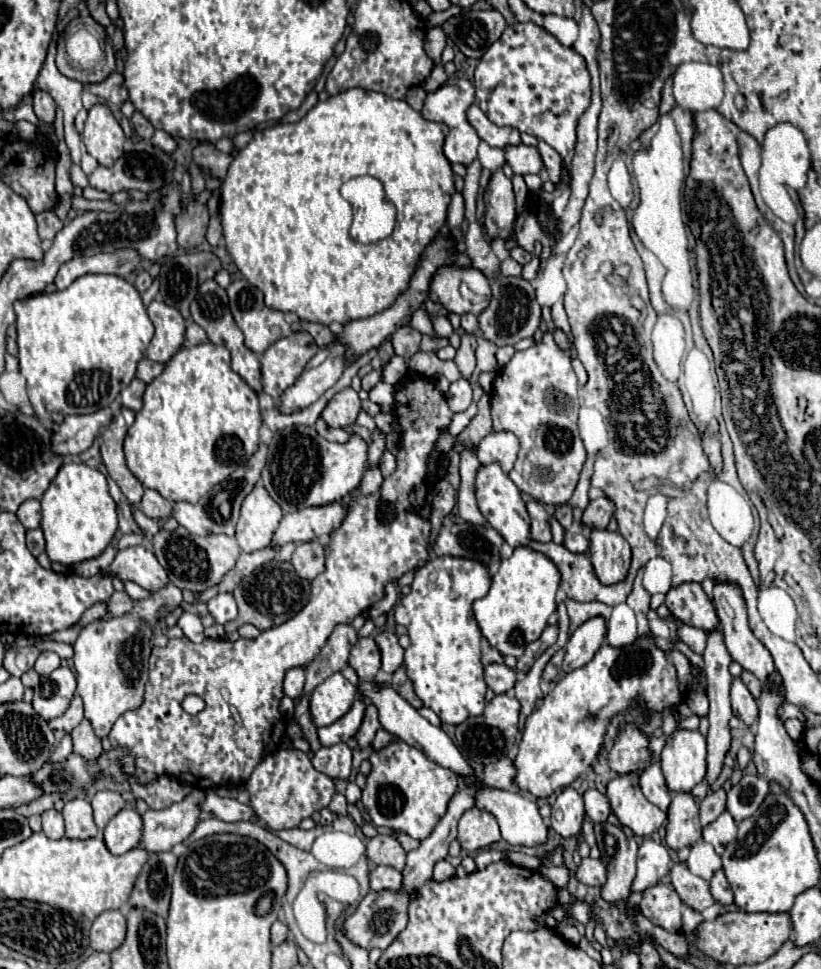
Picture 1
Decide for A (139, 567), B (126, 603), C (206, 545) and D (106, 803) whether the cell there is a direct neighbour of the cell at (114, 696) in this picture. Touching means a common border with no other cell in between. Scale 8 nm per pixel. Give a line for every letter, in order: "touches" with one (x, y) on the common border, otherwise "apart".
A: touches (161, 588)
B: touches (120, 615)
C: touches (176, 585)
D: apart

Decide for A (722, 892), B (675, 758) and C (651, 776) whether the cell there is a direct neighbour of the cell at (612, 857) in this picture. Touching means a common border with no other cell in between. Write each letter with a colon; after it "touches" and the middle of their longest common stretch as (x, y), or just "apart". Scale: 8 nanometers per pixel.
A: apart
B: apart
C: apart

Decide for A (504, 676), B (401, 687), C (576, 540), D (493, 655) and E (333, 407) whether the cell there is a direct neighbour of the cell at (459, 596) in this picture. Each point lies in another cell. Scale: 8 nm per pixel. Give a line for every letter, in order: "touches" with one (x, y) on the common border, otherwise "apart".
A: touches (484, 678)
B: touches (412, 685)
C: apart
D: touches (480, 653)
E: apart

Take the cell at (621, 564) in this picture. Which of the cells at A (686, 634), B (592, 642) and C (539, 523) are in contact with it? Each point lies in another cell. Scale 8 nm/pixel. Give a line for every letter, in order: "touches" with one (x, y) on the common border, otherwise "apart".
A: apart
B: apart
C: apart

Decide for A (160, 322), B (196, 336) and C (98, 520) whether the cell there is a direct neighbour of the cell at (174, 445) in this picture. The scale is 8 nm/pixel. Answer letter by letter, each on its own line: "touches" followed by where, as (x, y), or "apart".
A: touches (175, 353)
B: touches (197, 344)
C: apart

